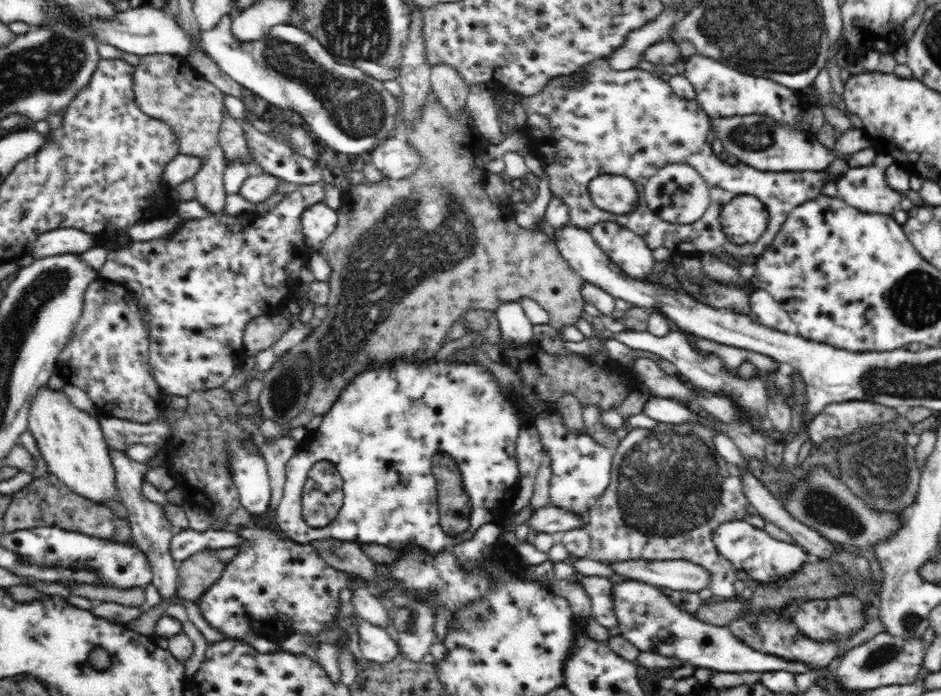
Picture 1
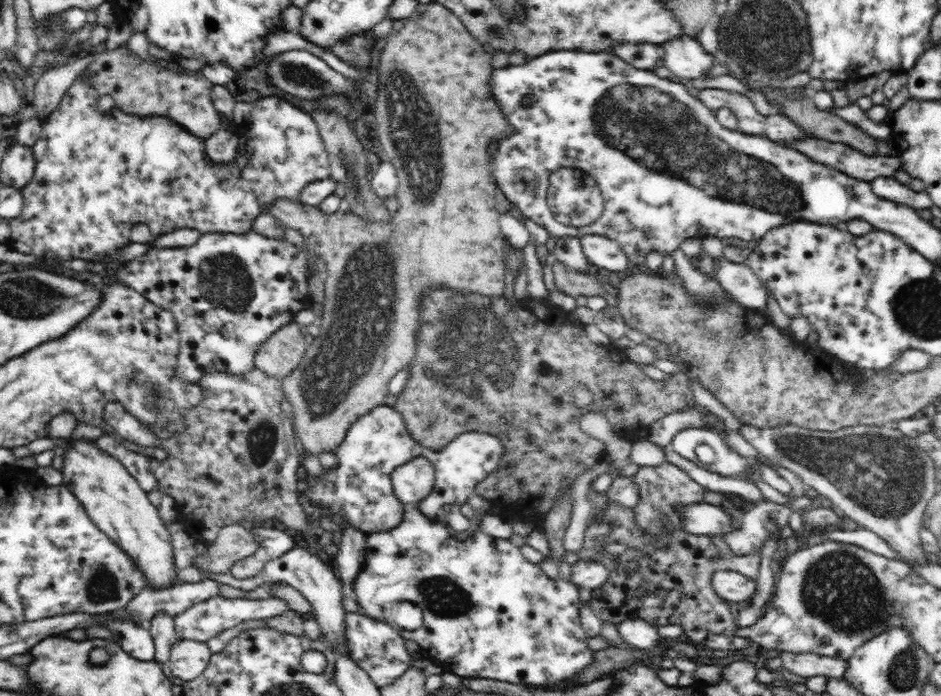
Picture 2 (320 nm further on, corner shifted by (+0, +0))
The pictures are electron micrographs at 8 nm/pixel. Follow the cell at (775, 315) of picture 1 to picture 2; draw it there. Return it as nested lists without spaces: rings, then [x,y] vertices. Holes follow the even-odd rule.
[[[708,254],[691,262],[704,274],[715,278],[730,297],[739,302],[742,307],[766,315],[767,289],[764,283],[752,272],[745,263],[733,263],[724,257],[714,259]]]

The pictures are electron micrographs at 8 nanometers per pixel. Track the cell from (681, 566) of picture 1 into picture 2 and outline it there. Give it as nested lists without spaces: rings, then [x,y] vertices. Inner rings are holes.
[[[726,568],[712,574],[711,585],[721,600],[732,606],[744,600],[751,601],[756,594],[756,579]]]

